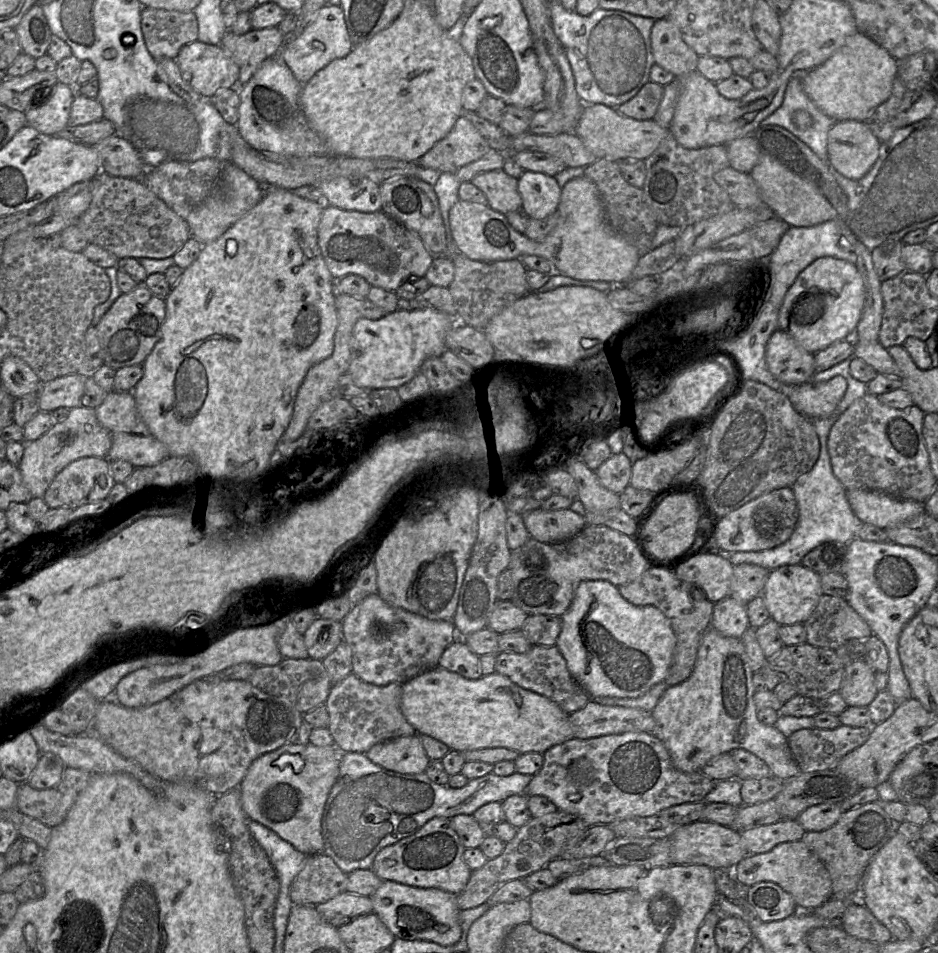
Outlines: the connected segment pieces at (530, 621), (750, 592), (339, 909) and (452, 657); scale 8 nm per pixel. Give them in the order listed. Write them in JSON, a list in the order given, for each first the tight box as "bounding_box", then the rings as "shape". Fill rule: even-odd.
[{"bounding_box":[520,615,561,646],"shape":[[[529,615],[520,630],[532,645],[555,646],[561,632],[561,616]]]},{"bounding_box":[728,563,770,605],"shape":[[[743,563],[734,566],[728,597],[746,605],[761,595],[770,571],[755,564]]]},{"bounding_box":[315,892,373,927],"shape":[[[343,892],[315,908],[322,919],[334,927],[343,926],[361,915],[373,913],[371,897],[349,892]]]},{"bounding_box":[438,638,482,679],"shape":[[[464,638],[456,639],[445,649],[438,666],[467,679],[482,677],[479,656],[468,647]]]}]

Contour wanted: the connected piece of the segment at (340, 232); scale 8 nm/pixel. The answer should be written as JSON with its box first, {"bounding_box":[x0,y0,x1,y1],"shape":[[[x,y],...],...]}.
{"bounding_box":[318,206,434,292],"shape":[[[324,206],[318,225],[318,246],[334,280],[354,274],[364,278],[371,286],[393,292],[404,282],[424,277],[434,257],[415,233],[381,210],[359,212]]]}

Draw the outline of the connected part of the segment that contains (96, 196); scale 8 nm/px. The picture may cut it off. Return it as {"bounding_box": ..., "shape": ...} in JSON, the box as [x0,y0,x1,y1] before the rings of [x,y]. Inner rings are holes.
{"bounding_box":[76,171,192,259],"shape":[[[101,171],[92,181],[92,201],[86,212],[76,220],[76,226],[90,244],[101,246],[118,259],[164,259],[173,256],[192,236],[186,220],[141,180]]]}

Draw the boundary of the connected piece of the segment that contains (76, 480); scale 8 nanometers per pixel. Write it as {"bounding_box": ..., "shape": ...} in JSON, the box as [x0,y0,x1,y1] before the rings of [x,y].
{"bounding_box":[43,457,115,509],"shape":[[[84,457],[71,462],[62,469],[47,488],[43,498],[50,508],[70,507],[76,509],[107,498],[114,484],[115,480],[111,474],[108,459]]]}

